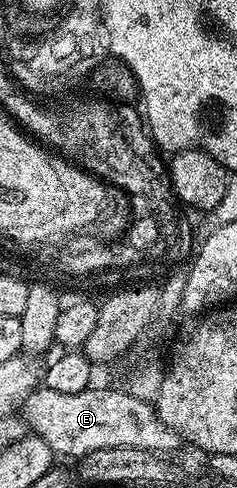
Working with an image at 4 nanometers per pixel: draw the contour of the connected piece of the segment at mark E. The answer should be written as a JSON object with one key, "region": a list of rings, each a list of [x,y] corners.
{"region":[[[40,385],[31,391],[22,404],[22,418],[28,424],[31,434],[42,437],[46,445],[57,456],[76,455],[83,457],[94,453],[98,449],[118,449],[118,445],[134,445],[134,449],[146,449],[157,453],[172,453],[176,446],[181,446],[180,436],[174,433],[161,421],[155,406],[146,400],[139,400],[126,389],[115,391],[112,387],[93,385],[82,393],[54,393],[54,389]]]}

